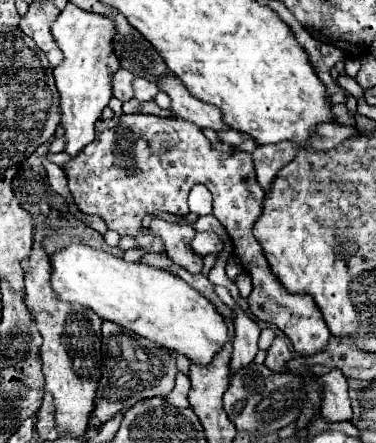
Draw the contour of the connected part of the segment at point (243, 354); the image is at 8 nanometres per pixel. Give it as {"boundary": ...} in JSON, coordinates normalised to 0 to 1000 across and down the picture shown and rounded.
{"boundary":[[[569,648],[580,670],[617,698],[622,707],[622,738],[628,738],[628,756],[622,756],[622,797],[617,797],[617,815],[612,815],[612,833],[617,842],[633,837],[638,828],[660,824],[676,815],[676,801],[686,797],[686,756],[691,756],[691,738],[644,702],[644,693],[617,675],[612,657],[601,648]]]}

